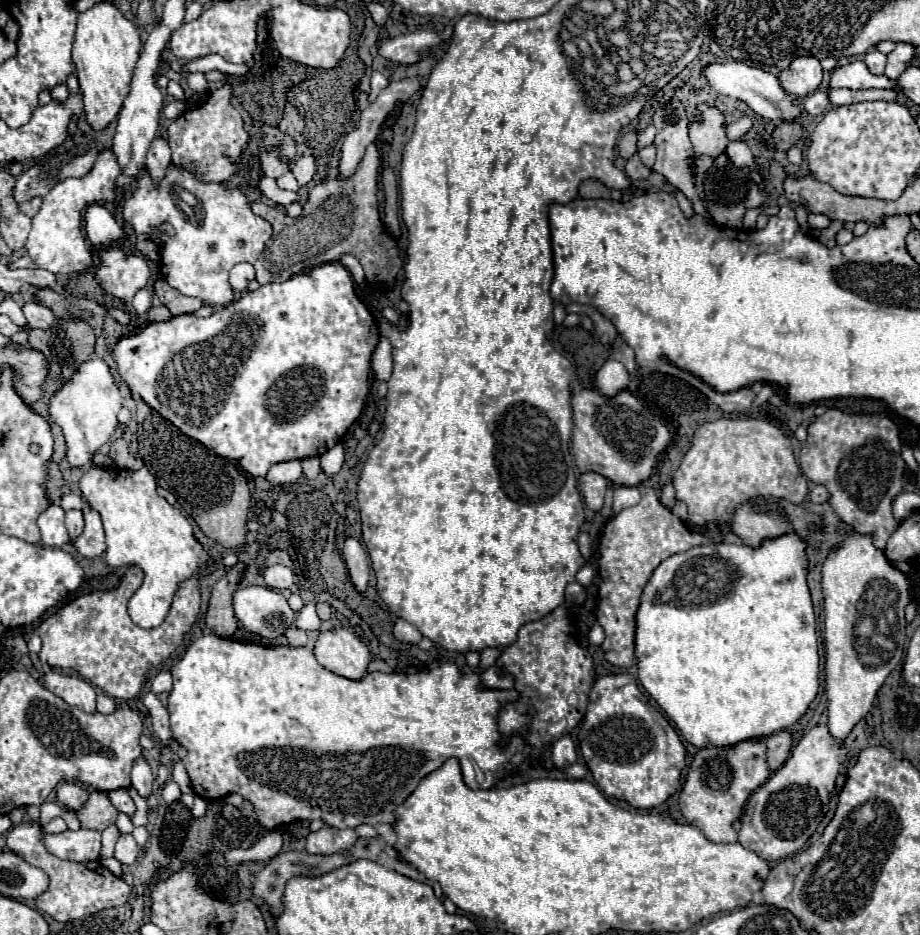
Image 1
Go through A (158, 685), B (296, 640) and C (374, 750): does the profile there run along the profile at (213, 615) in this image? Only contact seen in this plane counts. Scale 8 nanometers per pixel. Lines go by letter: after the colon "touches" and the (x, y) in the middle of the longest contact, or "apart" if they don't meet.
A: apart
B: apart
C: touches (220, 635)

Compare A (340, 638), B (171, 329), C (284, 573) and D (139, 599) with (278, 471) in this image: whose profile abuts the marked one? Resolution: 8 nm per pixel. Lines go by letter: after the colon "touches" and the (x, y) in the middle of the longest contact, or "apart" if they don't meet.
A: apart
B: touches (279, 462)
C: apart
D: apart

